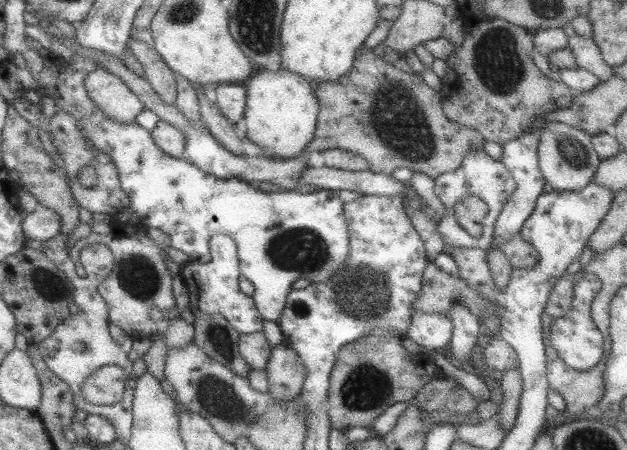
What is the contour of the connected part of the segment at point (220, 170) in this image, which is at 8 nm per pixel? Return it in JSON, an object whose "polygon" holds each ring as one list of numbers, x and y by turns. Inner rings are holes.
{"polygon":[[174,72,174,81,176,81,177,94,173,104,187,120,187,130,183,132,185,138,183,151,186,153,188,160,190,160,189,163,193,164,197,169,216,178,236,178,251,184,266,181,266,183,279,184,285,187,295,185,296,179,300,178,301,174,309,167,309,153,306,151,303,151,297,157,289,159,270,158,269,156,261,154,255,157,248,157,245,154,230,154,224,147,221,147,209,131,205,129,205,125,203,125,201,121,199,103,196,92,194,91,194,85,176,72]]}

